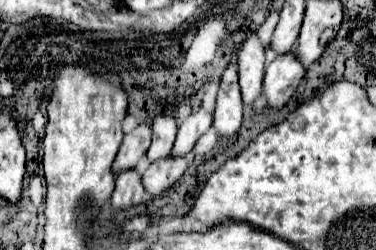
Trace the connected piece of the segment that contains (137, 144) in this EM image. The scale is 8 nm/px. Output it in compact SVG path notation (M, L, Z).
M143 122L133 132L125 134L119 154L113 162L113 170L135 168L137 162L141 160L141 156L145 156L145 152L149 150L149 146L151 146L151 124Z

